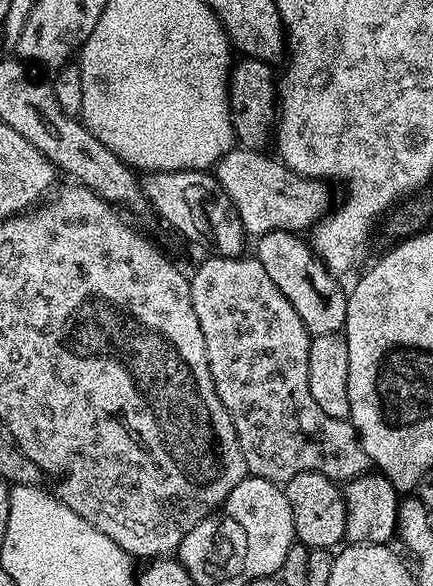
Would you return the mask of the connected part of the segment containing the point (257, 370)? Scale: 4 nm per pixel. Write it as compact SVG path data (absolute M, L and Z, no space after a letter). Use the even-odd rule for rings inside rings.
M210 254L205 258L207 260L195 270L194 276L192 272L189 277L192 310L196 310L196 322L200 322L200 334L204 334L204 346L208 354L208 366L212 374L212 382L216 386L216 394L220 394L220 402L224 402L224 410L228 410L228 414L232 418L232 426L236 430L236 438L240 442L240 450L244 454L247 473L271 480L279 486L285 485L286 481L301 472L324 474L329 480L335 482L345 482L362 476L371 467L371 463L368 454L362 449L354 425L349 420L328 418L328 414L324 414L324 410L320 410L319 404L312 398L312 389L308 386L308 350L312 337L304 326L300 314L296 314L296 310L292 310L292 302L288 302L288 298L284 298L284 294L280 294L280 290L276 290L276 282L272 282L272 278L268 278L264 266L260 266L260 262L253 255L216 256Z

